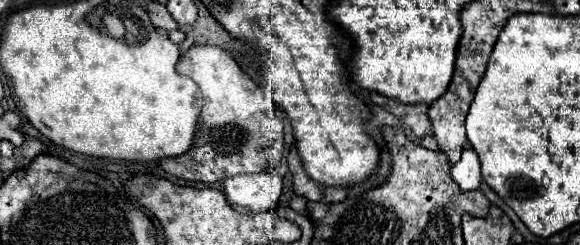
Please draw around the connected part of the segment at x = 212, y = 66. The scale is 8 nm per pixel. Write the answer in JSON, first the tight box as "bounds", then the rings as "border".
{"bounds":[160,45,284,183],"border":[[[212,45],[190,47],[178,61],[178,73],[196,81],[204,97],[204,107],[198,117],[198,133],[194,137],[192,149],[180,157],[170,157],[160,161],[160,167],[166,173],[186,181],[214,183],[230,179],[240,173],[260,173],[264,169],[274,169],[280,163],[284,149],[284,125],[278,115],[278,109],[272,97],[262,87],[258,87],[224,49]]]}

